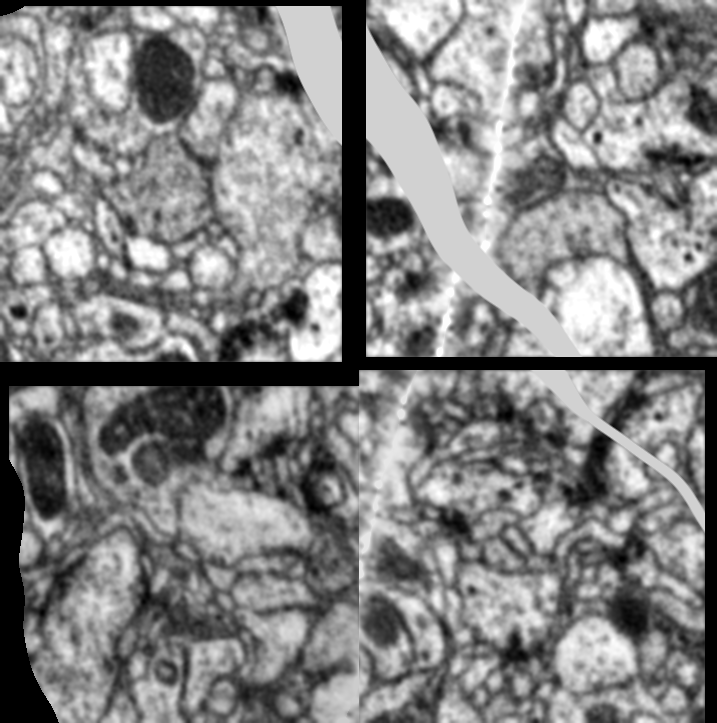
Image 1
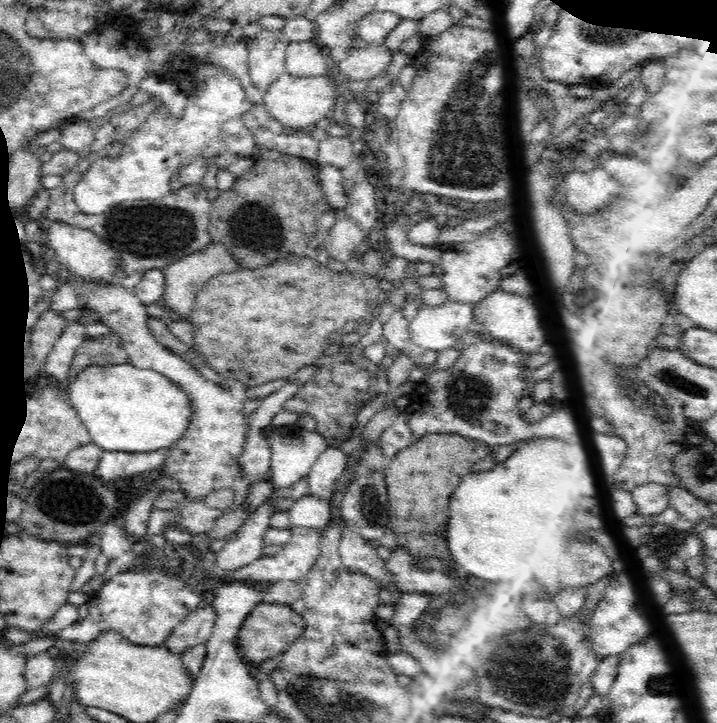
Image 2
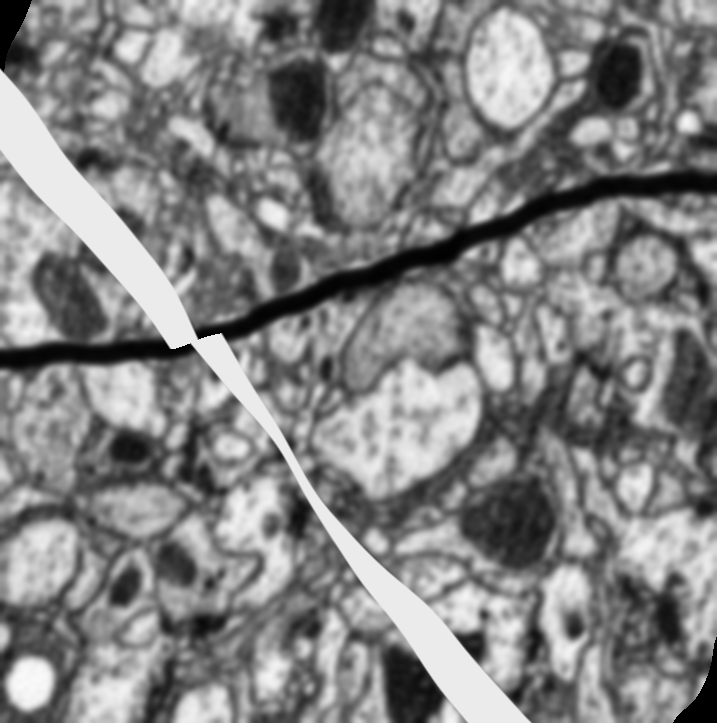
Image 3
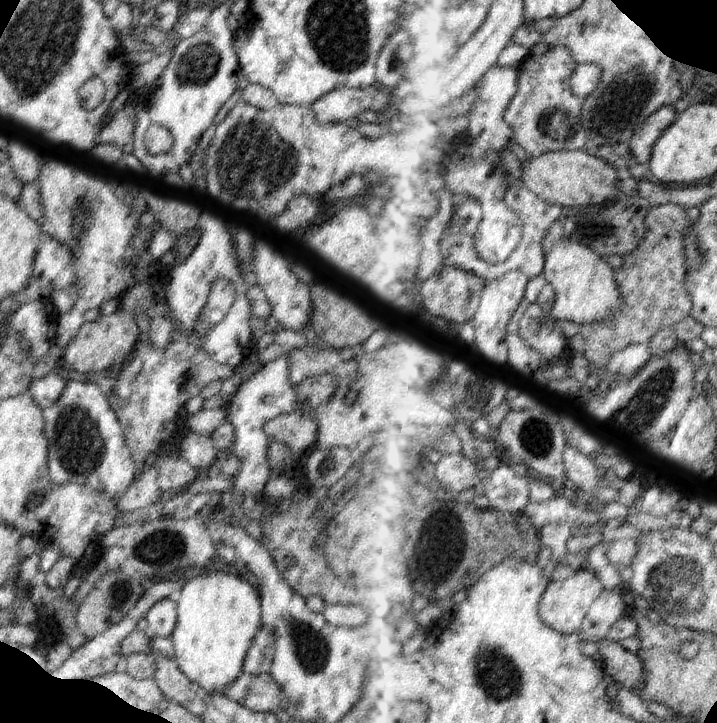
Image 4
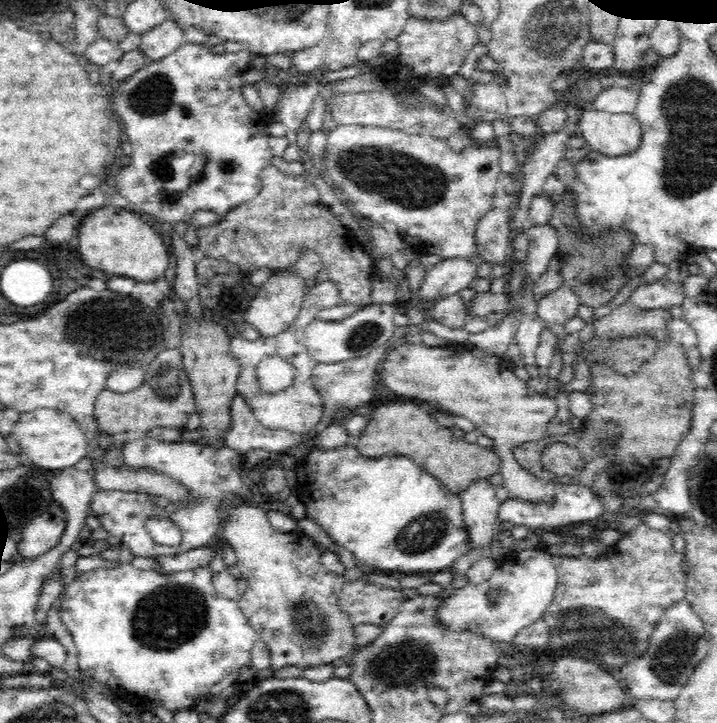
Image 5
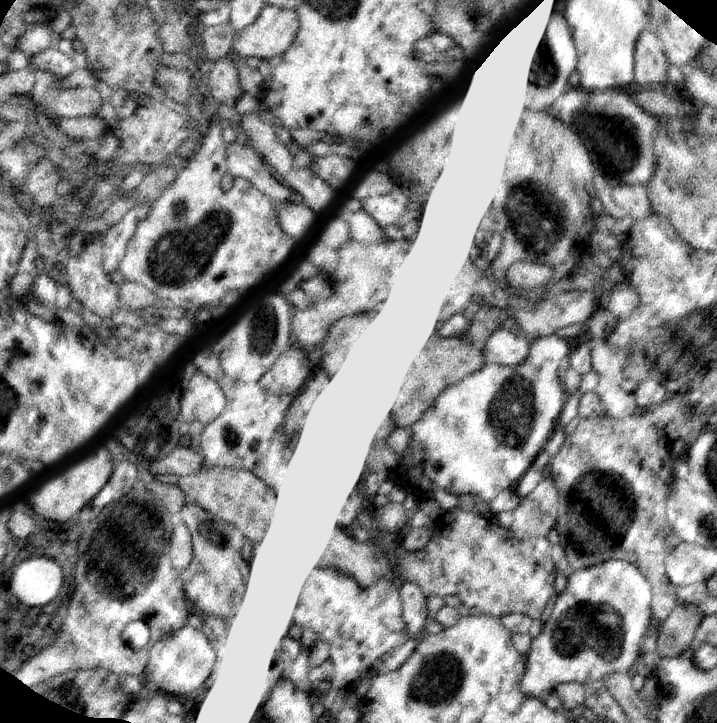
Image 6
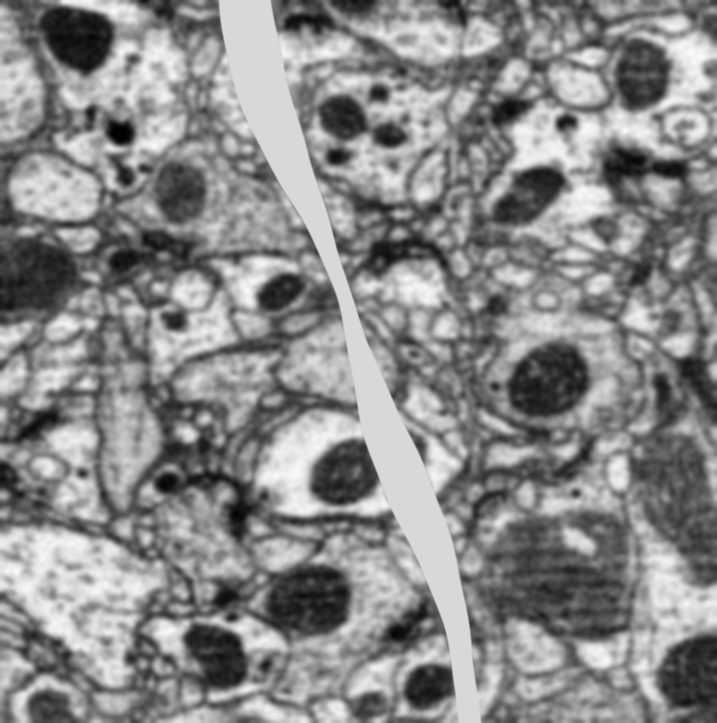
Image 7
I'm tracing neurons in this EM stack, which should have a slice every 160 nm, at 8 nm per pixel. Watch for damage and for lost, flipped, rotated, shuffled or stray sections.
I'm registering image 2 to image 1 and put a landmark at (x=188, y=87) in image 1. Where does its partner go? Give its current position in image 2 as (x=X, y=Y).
(x=161, y=247)

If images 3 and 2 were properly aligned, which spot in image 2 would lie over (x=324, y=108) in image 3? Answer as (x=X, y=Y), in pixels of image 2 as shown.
(x=254, y=261)

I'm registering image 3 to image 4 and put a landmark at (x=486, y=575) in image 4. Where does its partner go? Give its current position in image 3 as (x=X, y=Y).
(x=255, y=83)

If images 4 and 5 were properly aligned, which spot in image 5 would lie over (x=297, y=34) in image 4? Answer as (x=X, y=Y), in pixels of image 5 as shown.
(x=190, y=656)

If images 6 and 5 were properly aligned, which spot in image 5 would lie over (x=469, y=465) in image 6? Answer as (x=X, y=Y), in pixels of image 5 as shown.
(x=364, y=520)

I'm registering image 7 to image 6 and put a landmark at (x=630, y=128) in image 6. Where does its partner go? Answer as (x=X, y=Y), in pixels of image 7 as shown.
(x=682, y=429)

